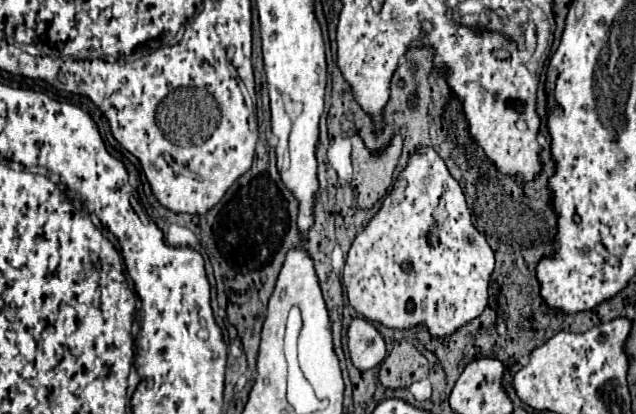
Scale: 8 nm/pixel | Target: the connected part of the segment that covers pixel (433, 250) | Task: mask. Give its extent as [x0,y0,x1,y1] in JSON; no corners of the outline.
[342,148,492,336]

